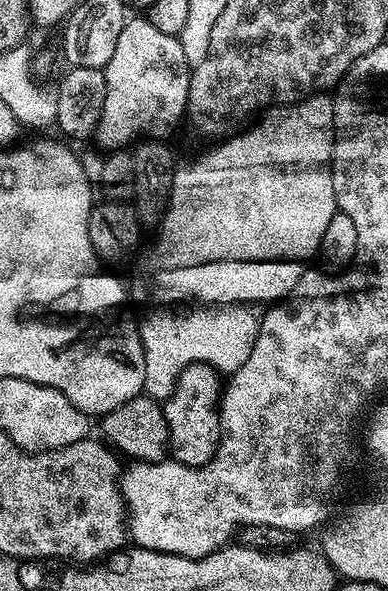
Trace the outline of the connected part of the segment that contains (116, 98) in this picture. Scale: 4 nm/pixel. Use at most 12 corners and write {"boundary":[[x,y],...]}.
{"boundary":[[130,17],[104,71],[105,152],[186,117],[178,35]]}

